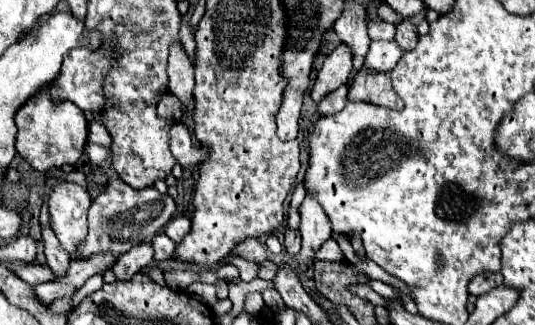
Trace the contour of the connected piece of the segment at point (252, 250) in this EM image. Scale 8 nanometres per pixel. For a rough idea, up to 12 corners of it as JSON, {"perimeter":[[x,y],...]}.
{"perimeter":[[246,238],[234,248],[244,260],[264,262],[268,256],[256,238]]}

